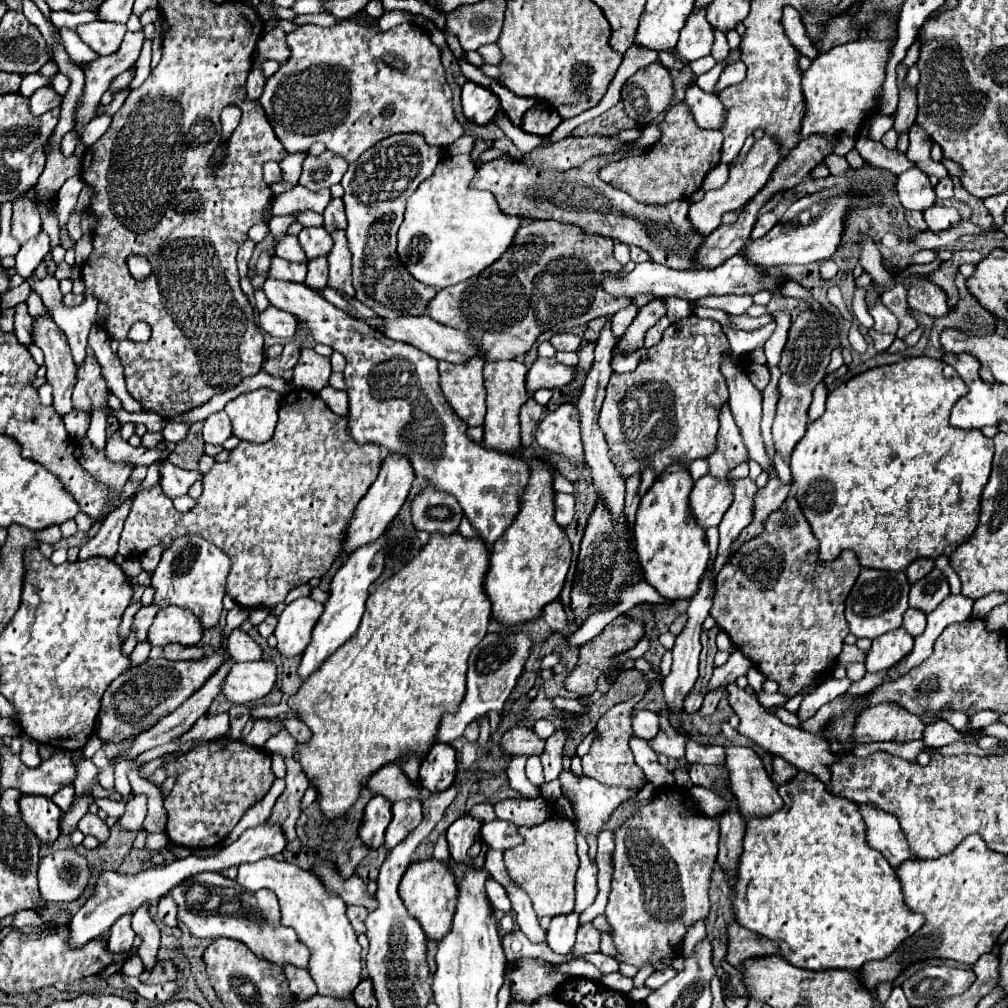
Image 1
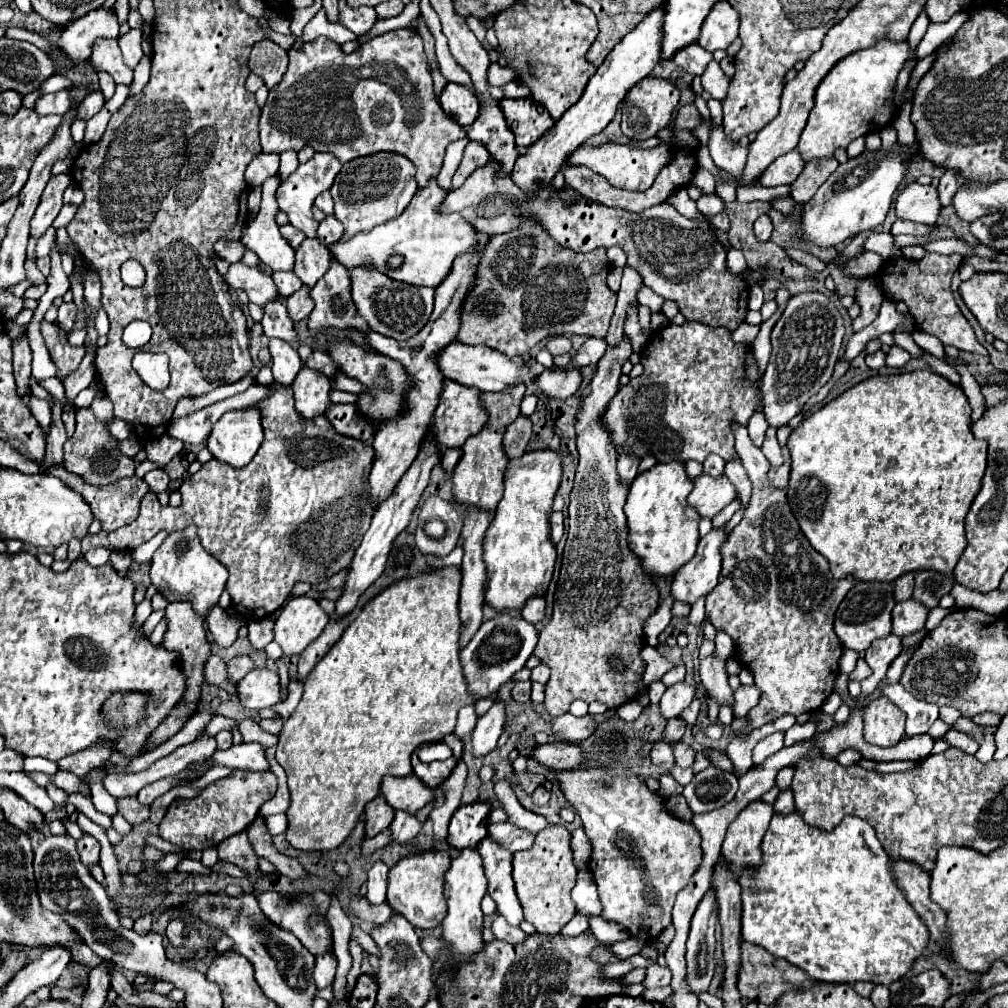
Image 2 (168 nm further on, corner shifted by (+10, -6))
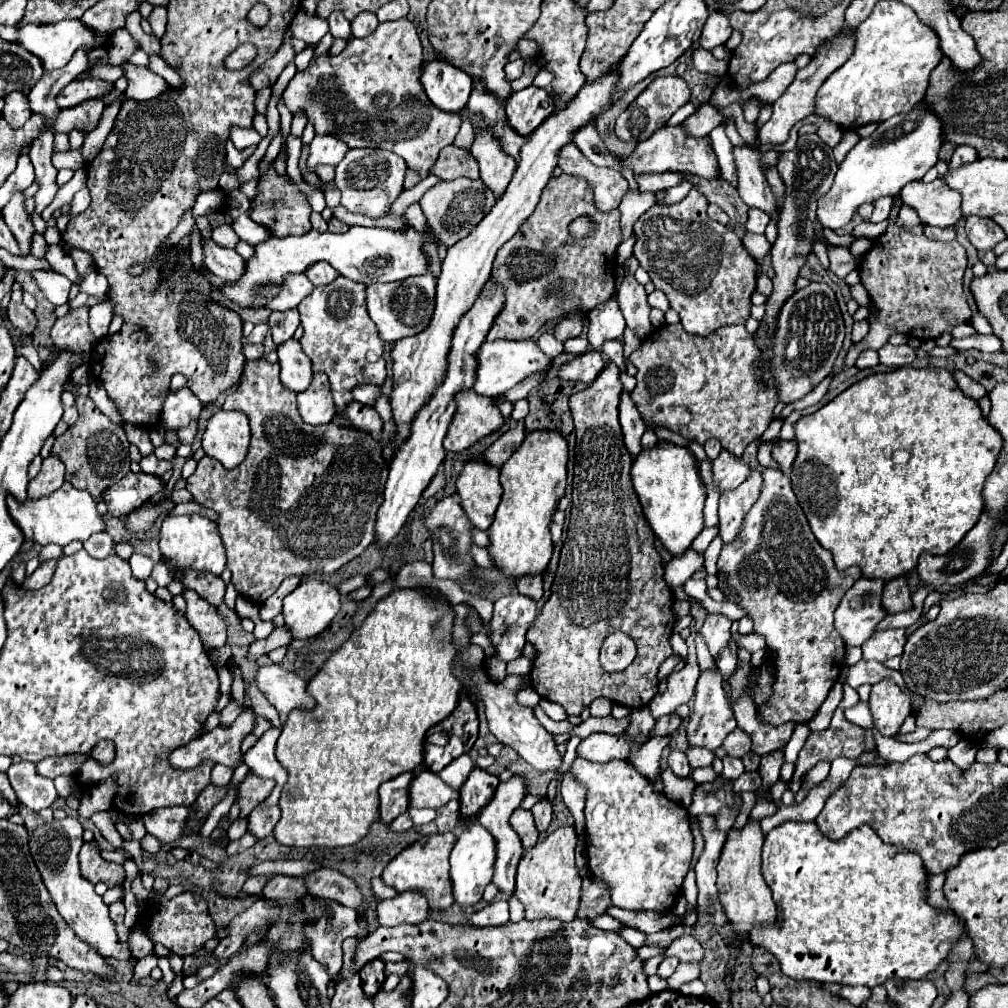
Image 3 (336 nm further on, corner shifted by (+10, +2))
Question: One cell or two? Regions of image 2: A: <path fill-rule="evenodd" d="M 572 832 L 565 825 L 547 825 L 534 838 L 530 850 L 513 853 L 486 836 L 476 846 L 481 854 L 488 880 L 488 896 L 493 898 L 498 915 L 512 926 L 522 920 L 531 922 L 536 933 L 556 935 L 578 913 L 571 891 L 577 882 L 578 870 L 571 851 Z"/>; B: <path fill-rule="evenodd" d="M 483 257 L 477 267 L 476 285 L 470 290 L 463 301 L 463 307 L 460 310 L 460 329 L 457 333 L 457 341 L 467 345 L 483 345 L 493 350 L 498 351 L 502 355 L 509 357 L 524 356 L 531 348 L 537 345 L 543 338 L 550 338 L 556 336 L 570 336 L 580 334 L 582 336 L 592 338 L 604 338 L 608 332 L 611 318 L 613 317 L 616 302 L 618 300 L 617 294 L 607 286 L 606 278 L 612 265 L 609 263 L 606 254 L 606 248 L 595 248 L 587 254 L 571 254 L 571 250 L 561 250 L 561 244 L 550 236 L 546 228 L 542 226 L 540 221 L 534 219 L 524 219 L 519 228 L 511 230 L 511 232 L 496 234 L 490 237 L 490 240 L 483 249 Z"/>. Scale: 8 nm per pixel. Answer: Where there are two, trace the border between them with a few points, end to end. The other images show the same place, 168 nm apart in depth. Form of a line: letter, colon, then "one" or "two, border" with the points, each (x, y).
A: two, border (514, 853), (511, 860), (511, 876), (524, 918)
B: one

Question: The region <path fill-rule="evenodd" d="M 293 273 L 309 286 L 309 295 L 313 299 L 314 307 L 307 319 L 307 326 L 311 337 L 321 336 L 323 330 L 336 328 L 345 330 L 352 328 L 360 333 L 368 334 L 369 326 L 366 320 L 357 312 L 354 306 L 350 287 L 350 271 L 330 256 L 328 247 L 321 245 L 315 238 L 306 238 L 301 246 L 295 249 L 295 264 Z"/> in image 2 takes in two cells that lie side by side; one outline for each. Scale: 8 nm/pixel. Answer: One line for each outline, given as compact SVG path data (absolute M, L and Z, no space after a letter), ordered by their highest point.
M306 238L301 246L295 249L295 264L293 273L303 282L303 285L312 289L330 268L328 247L321 245L315 238Z
M335 259L330 261L328 273L323 275L323 278L318 280L317 284L310 289L309 295L313 299L314 307L307 319L307 326L311 337L321 336L323 330L328 328L336 328L337 330L345 330L352 328L360 333L368 334L369 326L366 325L366 320L357 312L357 307L354 306L353 297L350 287L350 271L346 266L342 266Z

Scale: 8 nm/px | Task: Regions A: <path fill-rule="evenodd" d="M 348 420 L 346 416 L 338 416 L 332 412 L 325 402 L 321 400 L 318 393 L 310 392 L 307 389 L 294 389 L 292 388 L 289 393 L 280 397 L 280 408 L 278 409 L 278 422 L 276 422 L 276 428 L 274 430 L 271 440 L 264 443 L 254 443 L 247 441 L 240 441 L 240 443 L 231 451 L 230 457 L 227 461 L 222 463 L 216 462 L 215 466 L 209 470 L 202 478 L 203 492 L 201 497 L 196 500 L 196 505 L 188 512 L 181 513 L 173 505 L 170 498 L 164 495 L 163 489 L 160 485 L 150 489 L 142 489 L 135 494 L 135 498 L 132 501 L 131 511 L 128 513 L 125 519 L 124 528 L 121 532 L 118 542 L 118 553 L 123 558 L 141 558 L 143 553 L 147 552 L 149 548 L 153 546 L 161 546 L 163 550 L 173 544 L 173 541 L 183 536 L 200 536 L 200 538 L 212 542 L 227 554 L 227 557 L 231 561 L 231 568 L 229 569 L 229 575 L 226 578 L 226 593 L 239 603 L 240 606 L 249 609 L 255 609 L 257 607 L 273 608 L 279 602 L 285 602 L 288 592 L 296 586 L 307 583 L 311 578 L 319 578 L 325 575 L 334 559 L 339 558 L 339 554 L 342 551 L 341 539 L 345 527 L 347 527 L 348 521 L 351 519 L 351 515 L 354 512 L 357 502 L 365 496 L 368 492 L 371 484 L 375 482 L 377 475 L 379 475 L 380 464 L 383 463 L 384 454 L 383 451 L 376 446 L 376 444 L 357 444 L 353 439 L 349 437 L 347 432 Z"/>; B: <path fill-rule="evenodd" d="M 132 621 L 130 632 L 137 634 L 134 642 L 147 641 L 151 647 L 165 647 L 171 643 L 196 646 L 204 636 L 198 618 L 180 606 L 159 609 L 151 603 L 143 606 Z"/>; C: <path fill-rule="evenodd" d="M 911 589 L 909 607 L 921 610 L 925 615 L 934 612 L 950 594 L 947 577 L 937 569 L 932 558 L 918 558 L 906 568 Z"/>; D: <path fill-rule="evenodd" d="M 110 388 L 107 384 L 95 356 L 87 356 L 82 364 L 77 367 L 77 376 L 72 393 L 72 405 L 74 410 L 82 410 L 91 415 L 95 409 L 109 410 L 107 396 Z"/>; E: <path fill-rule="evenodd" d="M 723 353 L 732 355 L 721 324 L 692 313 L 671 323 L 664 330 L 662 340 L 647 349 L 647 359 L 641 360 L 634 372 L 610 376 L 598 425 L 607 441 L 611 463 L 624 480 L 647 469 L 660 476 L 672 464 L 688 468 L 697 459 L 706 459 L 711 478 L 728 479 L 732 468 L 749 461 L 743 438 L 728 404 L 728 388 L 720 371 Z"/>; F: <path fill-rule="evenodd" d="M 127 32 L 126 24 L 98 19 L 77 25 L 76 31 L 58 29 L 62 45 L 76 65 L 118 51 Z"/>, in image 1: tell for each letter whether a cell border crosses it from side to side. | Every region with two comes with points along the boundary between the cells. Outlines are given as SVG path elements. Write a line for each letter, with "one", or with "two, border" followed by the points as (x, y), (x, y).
A: one
B: two, border (159, 609), (147, 630), (146, 640)
C: two, border (936, 567), (921, 579), (915, 580), (910, 584)
D: one
E: two, border (727, 403), (725, 402), (719, 408), (719, 422), (714, 449), (706, 459)
F: two, border (76, 31), (82, 42), (99, 55)

